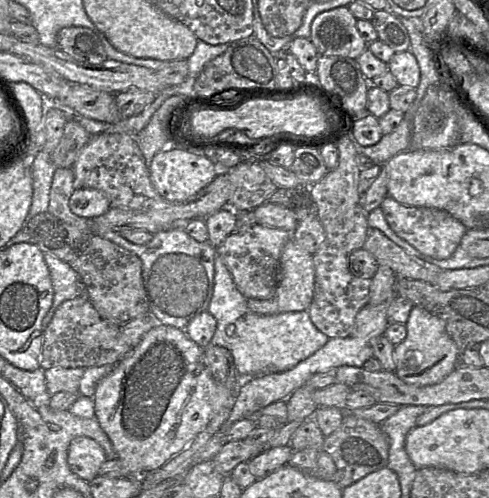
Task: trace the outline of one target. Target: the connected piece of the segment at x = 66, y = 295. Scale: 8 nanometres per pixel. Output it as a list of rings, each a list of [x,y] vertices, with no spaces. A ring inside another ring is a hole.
[[[44,253],[44,260],[49,269],[54,295],[52,305],[42,321],[43,330],[62,302],[85,295],[84,284],[69,263],[56,258],[50,253]]]

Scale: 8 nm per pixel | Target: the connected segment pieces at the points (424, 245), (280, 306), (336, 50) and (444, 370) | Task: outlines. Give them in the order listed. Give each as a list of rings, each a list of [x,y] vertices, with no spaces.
[[[389,195],[384,198],[380,207],[389,226],[399,237],[406,240],[421,253],[435,259],[449,258],[468,230],[462,222],[447,211],[428,207],[406,206]]]
[[[290,239],[283,248],[275,295],[270,299],[247,299],[248,308],[260,315],[274,315],[284,312],[299,312],[309,309],[314,295],[313,255]]]
[[[348,6],[318,14],[312,22],[310,39],[318,54],[325,56],[357,59],[368,48]]]
[[[414,305],[405,323],[405,339],[394,347],[395,374],[408,384],[425,386],[441,382],[456,368],[457,347],[446,331],[444,321]]]

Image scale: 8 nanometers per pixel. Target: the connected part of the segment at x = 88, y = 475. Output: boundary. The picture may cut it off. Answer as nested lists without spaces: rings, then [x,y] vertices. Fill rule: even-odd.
[[[75,437],[69,444],[67,462],[71,471],[86,482],[91,482],[99,474],[101,465],[106,461],[103,448],[92,438]]]

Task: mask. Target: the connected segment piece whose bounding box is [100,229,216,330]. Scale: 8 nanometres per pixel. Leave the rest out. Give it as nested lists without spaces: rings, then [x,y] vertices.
[[[172,229],[172,230],[158,232],[153,235],[153,238],[151,239],[151,241],[149,241],[148,243],[143,244],[143,245],[134,244],[134,243],[130,242],[129,240],[127,240],[126,238],[124,238],[121,233],[115,232],[115,231],[106,231],[106,232],[102,233],[102,235],[100,237],[117,244],[118,246],[136,254],[140,258],[140,260],[142,262],[143,285],[144,285],[144,289],[145,289],[146,296],[148,299],[148,304],[149,304],[149,313],[151,313],[156,318],[157,323],[161,323],[163,325],[168,325],[168,326],[172,326],[172,327],[184,330],[186,328],[187,324],[195,316],[197,316],[198,314],[200,314],[204,311],[207,311],[209,303],[210,303],[212,295],[213,295],[214,275],[215,275],[214,260],[216,257],[216,248],[211,243],[209,243],[208,241],[205,241],[205,242],[196,241],[195,239],[190,237],[184,229]]]

